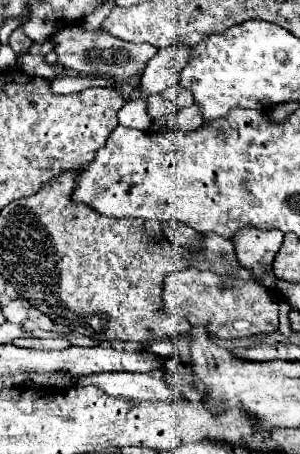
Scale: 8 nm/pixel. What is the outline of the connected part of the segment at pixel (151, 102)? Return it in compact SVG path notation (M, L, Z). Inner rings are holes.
M147 96L147 114L149 116L167 116L175 112L175 104L163 96Z

